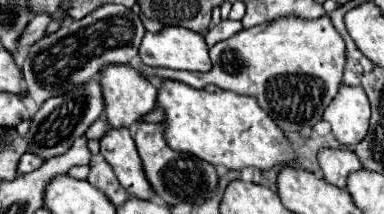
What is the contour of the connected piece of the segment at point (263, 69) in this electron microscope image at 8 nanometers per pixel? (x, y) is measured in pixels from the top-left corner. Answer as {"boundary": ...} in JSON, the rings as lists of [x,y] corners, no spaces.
{"boundary":[[[283,16],[263,26],[241,30],[237,36],[213,46],[211,54],[219,52],[225,54],[225,58],[219,60],[215,56],[213,70],[207,74],[151,68],[145,64],[141,64],[139,70],[147,80],[177,80],[191,88],[205,88],[207,84],[213,84],[235,94],[253,96],[275,120],[275,124],[287,132],[297,132],[303,126],[315,126],[343,84],[345,42],[329,16],[321,16],[317,20]]]}

